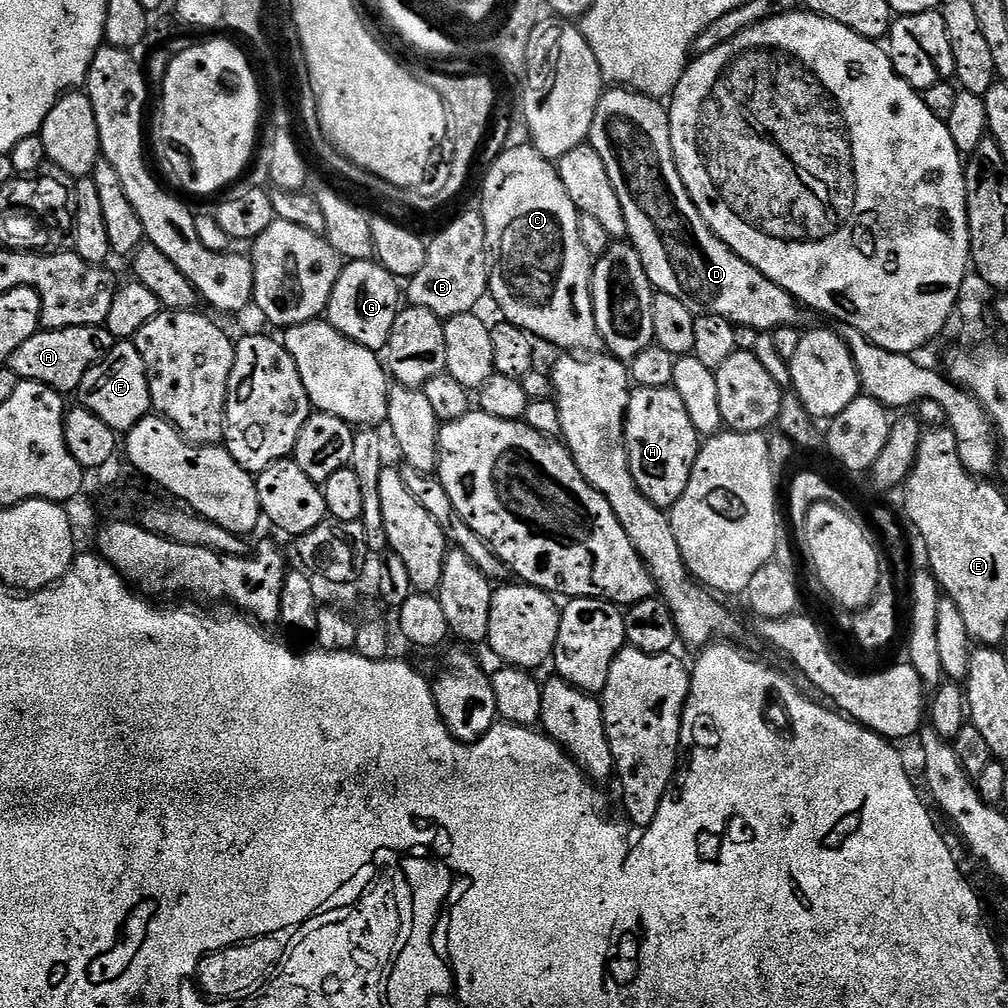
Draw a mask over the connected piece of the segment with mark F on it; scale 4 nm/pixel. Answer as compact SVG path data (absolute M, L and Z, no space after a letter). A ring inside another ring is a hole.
M117 342L102 360L94 365L82 378L78 389L79 403L90 410L110 430L117 434L126 434L153 411L152 399L150 398L150 386L146 366L142 362L142 354L138 354L135 343Z

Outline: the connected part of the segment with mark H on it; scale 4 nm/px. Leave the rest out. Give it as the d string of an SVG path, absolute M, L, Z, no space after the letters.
M671 386L633 387L628 397L624 438L628 441L628 461L638 490L659 508L671 509L680 501L690 482L692 467L702 443L694 422L690 422L690 414L686 414L686 402L682 402L676 389Z

